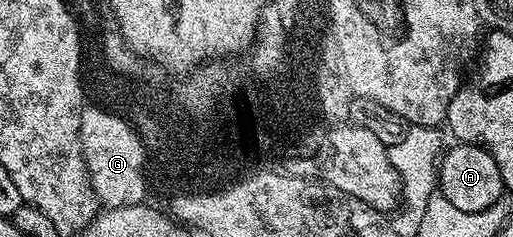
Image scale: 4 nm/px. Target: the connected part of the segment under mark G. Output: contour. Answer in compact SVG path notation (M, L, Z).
M102 107L81 110L81 150L93 184L93 194L102 206L114 209L140 205L145 197L145 157L147 150L140 135L124 117Z

